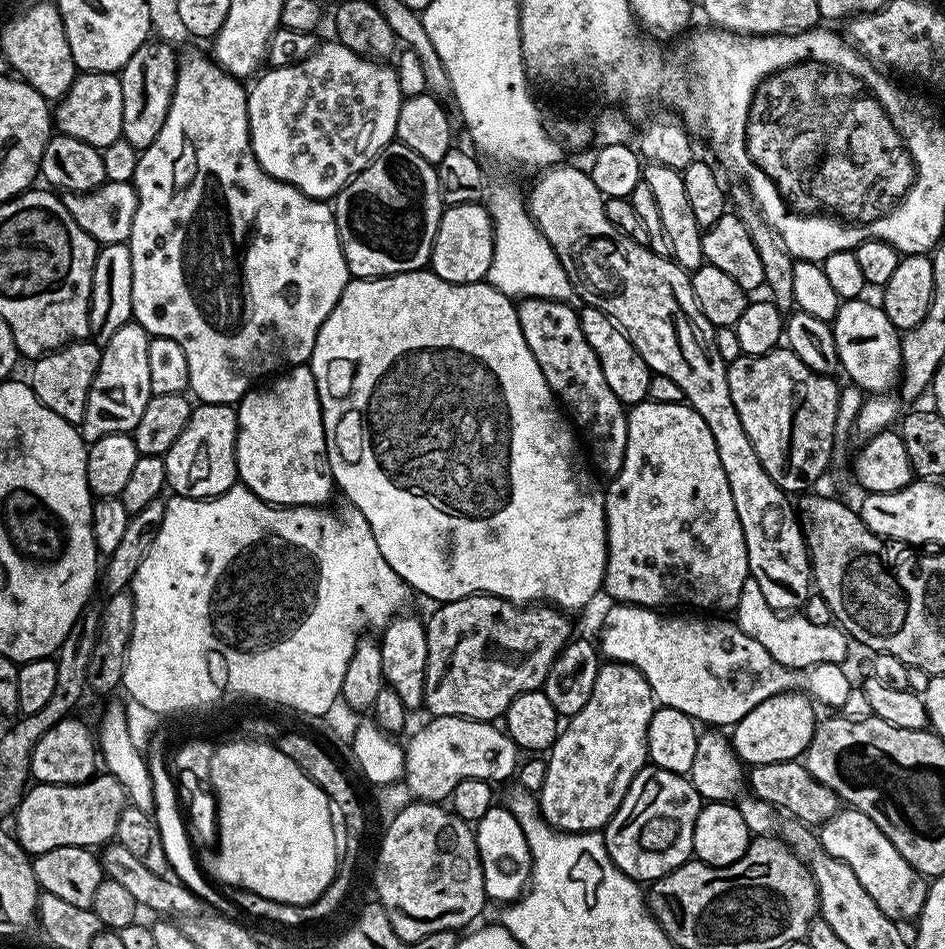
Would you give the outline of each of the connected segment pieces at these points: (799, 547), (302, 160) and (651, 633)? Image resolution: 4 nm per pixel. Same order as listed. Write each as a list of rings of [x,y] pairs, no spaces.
[[[561,162],[543,169],[539,176],[540,181],[533,186],[532,193],[526,196],[528,213],[532,215],[538,230],[542,230],[546,242],[550,242],[554,254],[558,254],[558,262],[562,262],[562,270],[566,270],[576,296],[584,299],[583,303],[587,307],[602,310],[615,320],[655,375],[671,378],[673,382],[678,382],[678,386],[682,386],[684,400],[691,404],[695,412],[702,414],[706,426],[710,426],[710,434],[714,434],[714,446],[718,446],[718,458],[722,461],[722,470],[726,470],[726,482],[730,482],[730,494],[734,494],[734,510],[738,510],[738,522],[742,522],[742,534],[746,538],[749,577],[758,582],[766,602],[770,602],[774,610],[792,614],[803,609],[800,607],[812,584],[812,562],[808,558],[808,541],[804,529],[793,501],[792,504],[788,501],[791,500],[789,493],[783,492],[770,478],[770,474],[766,474],[762,462],[758,462],[758,454],[754,454],[754,446],[746,430],[742,430],[742,418],[738,418],[738,410],[734,410],[734,398],[730,398],[728,364],[722,354],[718,354],[716,329],[706,314],[702,314],[698,298],[694,298],[691,275],[675,260],[660,256],[647,244],[634,242],[626,233],[613,226],[610,218],[606,218],[606,198],[598,186],[594,186],[591,175],[585,169],[583,172],[580,168],[571,168],[567,162]]]
[[[339,42],[331,43],[321,43],[315,52],[311,52],[306,59],[297,64],[282,66],[281,68],[269,67],[267,70],[261,71],[255,77],[254,83],[256,85],[251,85],[248,88],[250,142],[252,143],[252,153],[258,162],[258,166],[262,166],[262,170],[266,170],[266,174],[270,174],[274,178],[284,180],[290,186],[294,186],[302,195],[325,202],[331,201],[356,175],[362,170],[366,170],[366,166],[370,166],[370,162],[387,144],[391,144],[396,140],[398,110],[402,103],[400,79],[395,67],[389,66],[384,62],[367,60],[365,56],[358,55],[354,50],[350,50],[346,45]]]
[[[613,603],[611,607],[612,609],[604,616],[604,625],[600,628],[600,640],[598,639],[599,651],[603,653],[609,661],[618,664],[633,664],[646,678],[646,682],[650,682],[650,690],[652,691],[653,696],[656,697],[657,701],[659,701],[663,707],[682,710],[682,714],[686,714],[690,719],[699,722],[701,725],[724,726],[720,724],[725,724],[725,726],[731,726],[737,724],[739,720],[746,718],[746,714],[750,714],[750,710],[754,710],[754,706],[766,702],[766,698],[777,696],[783,692],[795,692],[797,690],[806,689],[807,695],[820,706],[823,706],[823,704],[844,704],[848,700],[848,676],[843,672],[845,669],[841,667],[841,665],[819,664],[818,666],[809,669],[787,668],[786,666],[782,666],[778,662],[774,662],[774,658],[770,658],[770,650],[766,650],[766,646],[762,646],[762,642],[754,642],[754,638],[750,638],[750,634],[743,632],[739,624],[733,622],[731,619],[705,618],[700,614],[684,614],[688,616],[664,616],[668,614],[655,608],[640,608],[637,604]]]

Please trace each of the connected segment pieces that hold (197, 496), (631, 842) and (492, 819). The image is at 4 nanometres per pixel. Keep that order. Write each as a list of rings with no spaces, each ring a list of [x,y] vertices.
[[[197,403],[190,414],[190,422],[178,434],[174,446],[164,457],[167,487],[177,496],[191,500],[209,500],[237,487],[236,435],[238,418],[230,404]]]
[[[645,766],[630,782],[626,798],[602,829],[604,845],[618,870],[637,882],[651,882],[693,859],[694,822],[702,801],[687,775]]]
[[[496,804],[477,821],[474,831],[479,861],[482,863],[485,895],[491,901],[498,900],[500,904],[518,900],[531,879],[532,869],[532,855],[521,824],[507,807]]]

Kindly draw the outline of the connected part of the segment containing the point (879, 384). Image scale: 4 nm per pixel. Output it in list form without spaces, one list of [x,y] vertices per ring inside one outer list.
[[[868,298],[845,300],[830,323],[843,375],[848,375],[864,394],[884,394],[897,387],[902,371],[902,336],[879,303],[871,304]]]

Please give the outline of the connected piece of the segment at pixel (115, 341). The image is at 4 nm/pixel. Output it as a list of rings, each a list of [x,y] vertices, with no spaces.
[[[130,322],[122,326],[122,330],[118,330],[110,342],[102,345],[98,370],[94,374],[86,402],[84,421],[78,426],[85,441],[91,442],[123,432],[131,434],[138,422],[142,422],[146,402],[150,402],[152,397],[150,365],[146,358],[149,339],[148,331],[143,326]]]

